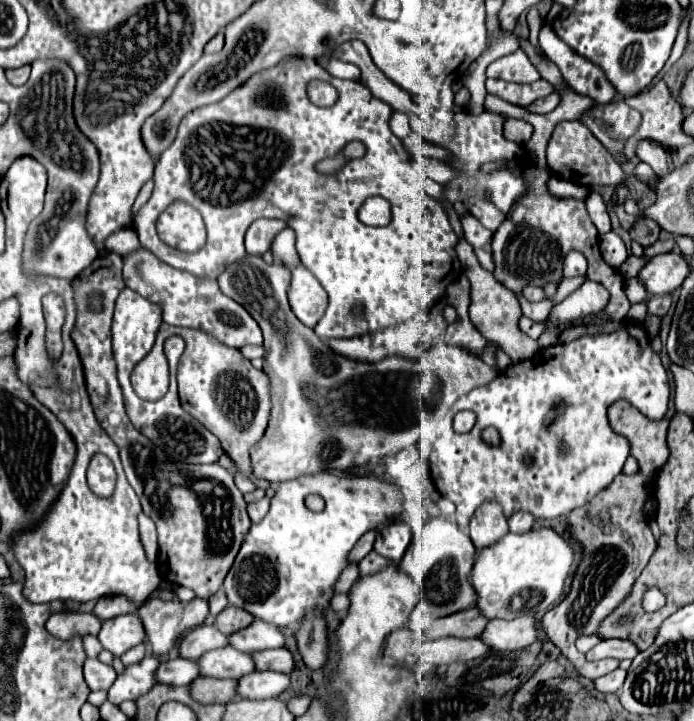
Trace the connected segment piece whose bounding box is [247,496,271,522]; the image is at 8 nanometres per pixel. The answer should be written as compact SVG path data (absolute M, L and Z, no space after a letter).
M265 496L263 500L259 500L259 502L251 502L249 504L249 508L247 508L247 512L249 512L249 518L253 520L253 522L259 522L267 512L269 512L269 498Z

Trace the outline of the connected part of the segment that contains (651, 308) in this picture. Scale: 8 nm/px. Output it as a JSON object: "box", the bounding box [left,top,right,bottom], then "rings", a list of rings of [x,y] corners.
{"box":[647,296,671,316],"rings":[[[649,296],[647,298],[647,314],[655,316],[665,316],[669,306],[671,306],[671,296]]]}

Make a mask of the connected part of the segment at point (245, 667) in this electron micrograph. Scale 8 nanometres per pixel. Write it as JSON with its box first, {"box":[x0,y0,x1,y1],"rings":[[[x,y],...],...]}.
{"box":[199,646,255,678],"rings":[[[223,646],[217,650],[207,652],[199,660],[203,676],[215,678],[243,678],[255,672],[255,660],[249,652],[241,652],[233,646]]]}

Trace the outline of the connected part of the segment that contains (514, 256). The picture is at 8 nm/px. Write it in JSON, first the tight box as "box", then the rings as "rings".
{"box":[485,40,631,320],"rings":[[[519,40],[520,48],[528,55],[532,64],[539,71],[541,77],[547,80],[554,88],[561,92],[561,104],[549,114],[535,114],[535,112],[528,112],[521,106],[513,106],[507,104],[505,100],[487,94],[485,98],[485,108],[491,112],[497,112],[505,118],[521,118],[525,122],[529,122],[535,130],[531,140],[525,144],[529,156],[531,156],[531,164],[527,164],[525,174],[527,180],[531,180],[531,192],[527,192],[527,198],[521,200],[521,204],[525,204],[525,218],[521,226],[515,226],[511,222],[511,218],[507,216],[505,222],[497,228],[497,232],[493,234],[493,242],[491,242],[491,252],[493,252],[493,262],[495,262],[495,280],[501,282],[505,288],[509,288],[513,294],[521,296],[525,286],[539,286],[543,288],[549,282],[559,282],[563,280],[563,260],[571,250],[583,252],[589,268],[587,268],[587,280],[599,282],[607,288],[609,292],[609,302],[607,306],[599,312],[611,320],[623,320],[627,310],[631,308],[625,292],[623,292],[623,276],[615,274],[617,270],[611,268],[609,264],[605,264],[605,260],[601,258],[599,252],[599,234],[595,230],[595,226],[591,224],[591,218],[587,216],[585,210],[585,202],[583,200],[575,200],[575,198],[555,198],[547,192],[547,180],[549,180],[549,172],[547,162],[545,162],[545,148],[547,142],[551,138],[551,132],[555,128],[555,124],[563,122],[563,120],[581,120],[581,116],[591,110],[597,102],[591,100],[589,96],[577,94],[564,83],[558,67],[550,60],[543,58],[543,54],[539,50],[535,50],[531,46],[529,40]]]}

